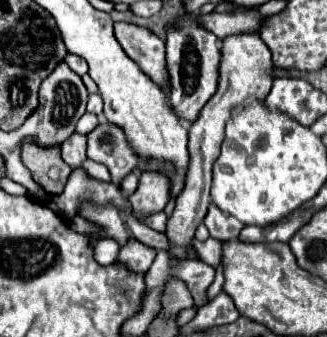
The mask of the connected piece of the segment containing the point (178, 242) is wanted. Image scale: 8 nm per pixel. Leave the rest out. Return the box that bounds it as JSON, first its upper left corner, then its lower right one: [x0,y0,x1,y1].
[167,32,273,258]

